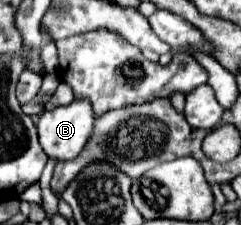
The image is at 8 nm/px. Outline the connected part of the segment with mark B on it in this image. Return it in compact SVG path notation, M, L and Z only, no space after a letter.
M73 100L69 106L43 112L37 122L39 144L55 162L79 156L93 132L93 110L87 100Z

